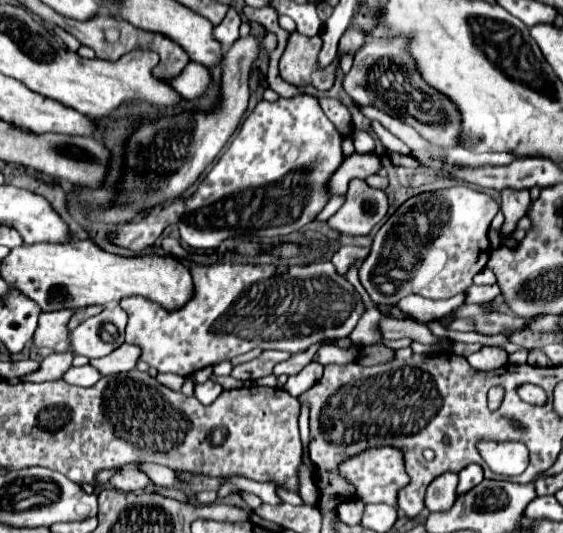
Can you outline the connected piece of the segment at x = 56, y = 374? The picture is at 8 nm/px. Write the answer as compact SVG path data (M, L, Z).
M51 353L43 359L41 363L41 369L31 373L31 375L25 375L21 377L19 381L25 381L25 383L43 383L43 381L53 381L53 379L61 379L61 375L71 367L71 359L73 359L73 353Z

